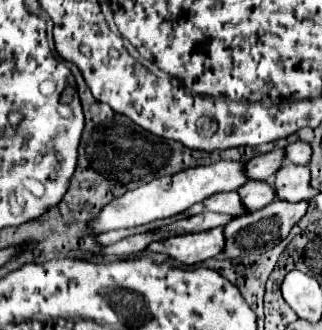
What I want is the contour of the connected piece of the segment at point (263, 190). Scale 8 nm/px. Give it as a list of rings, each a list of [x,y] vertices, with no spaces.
[[[249,180],[249,184],[243,184],[237,190],[237,194],[241,196],[241,204],[245,204],[245,208],[249,208],[249,212],[255,212],[275,200],[275,192],[273,192],[271,184],[267,184],[267,182]]]

